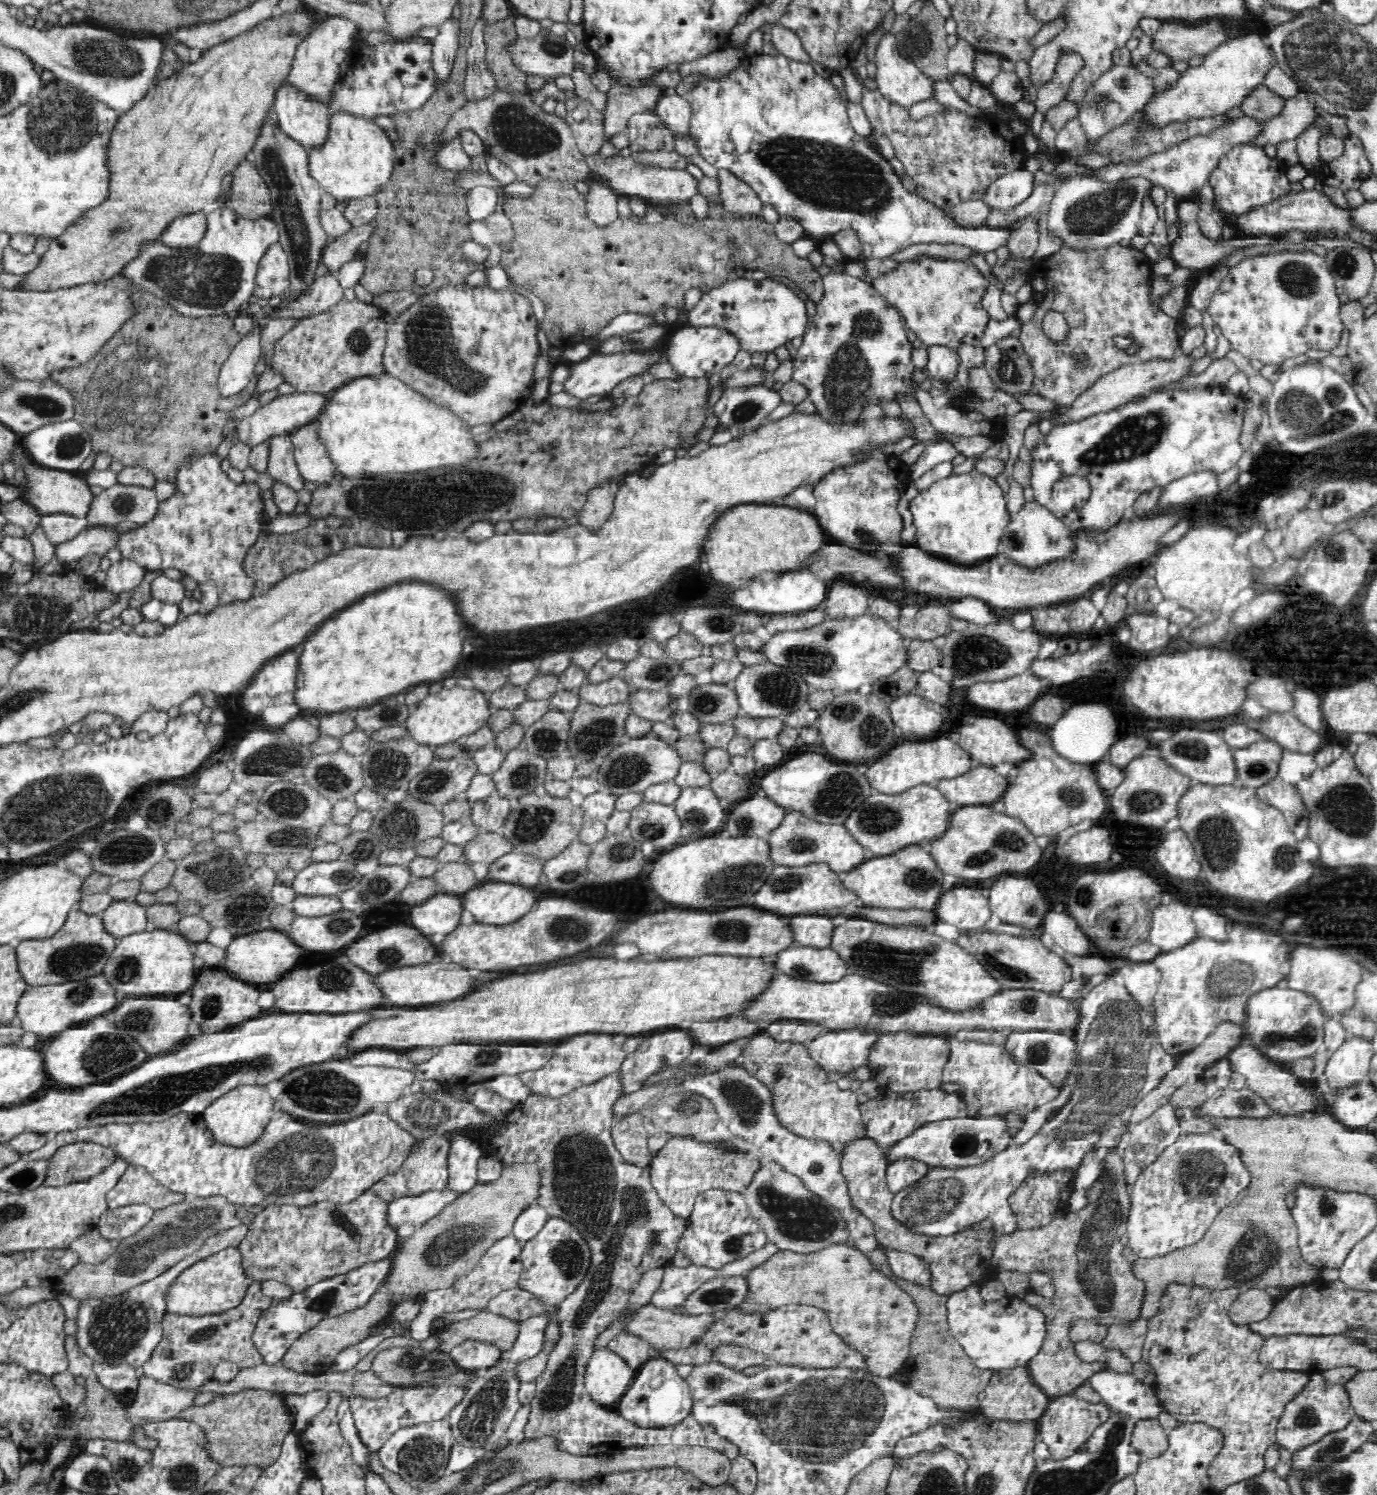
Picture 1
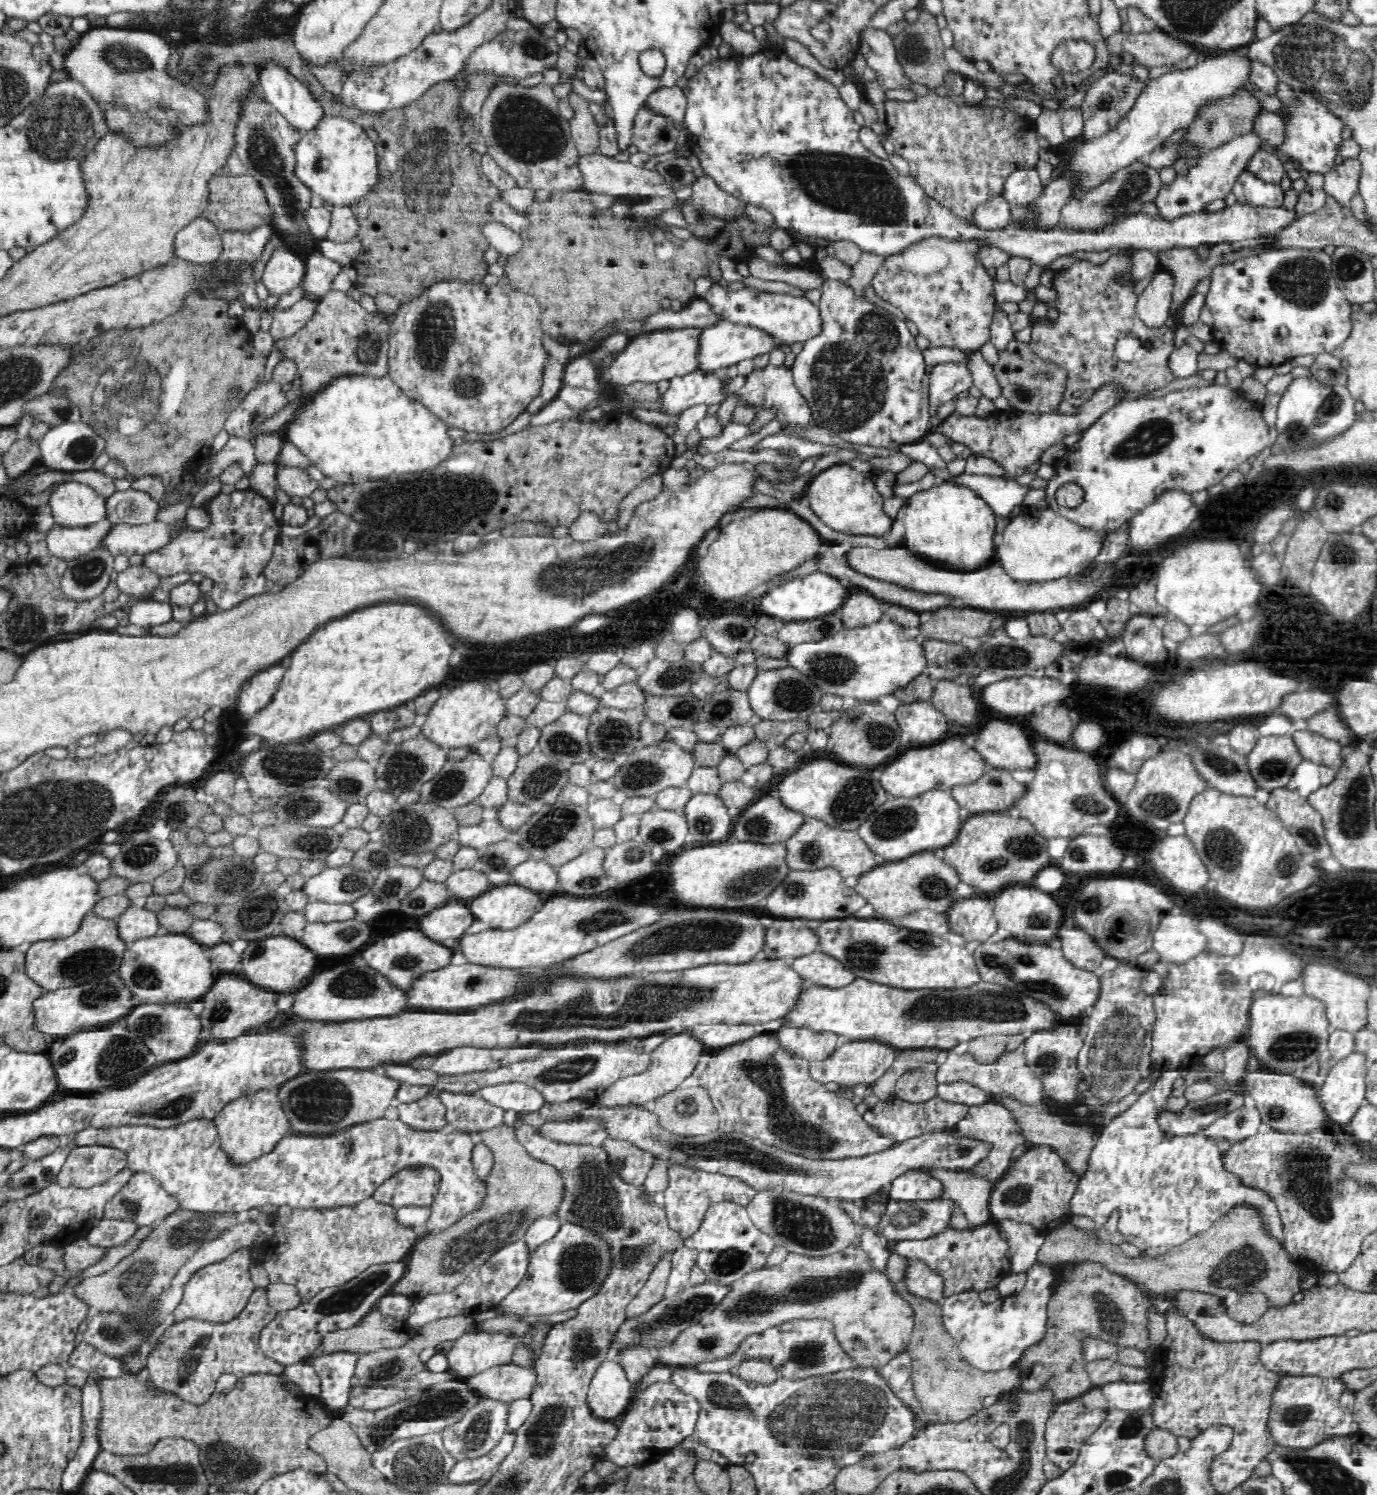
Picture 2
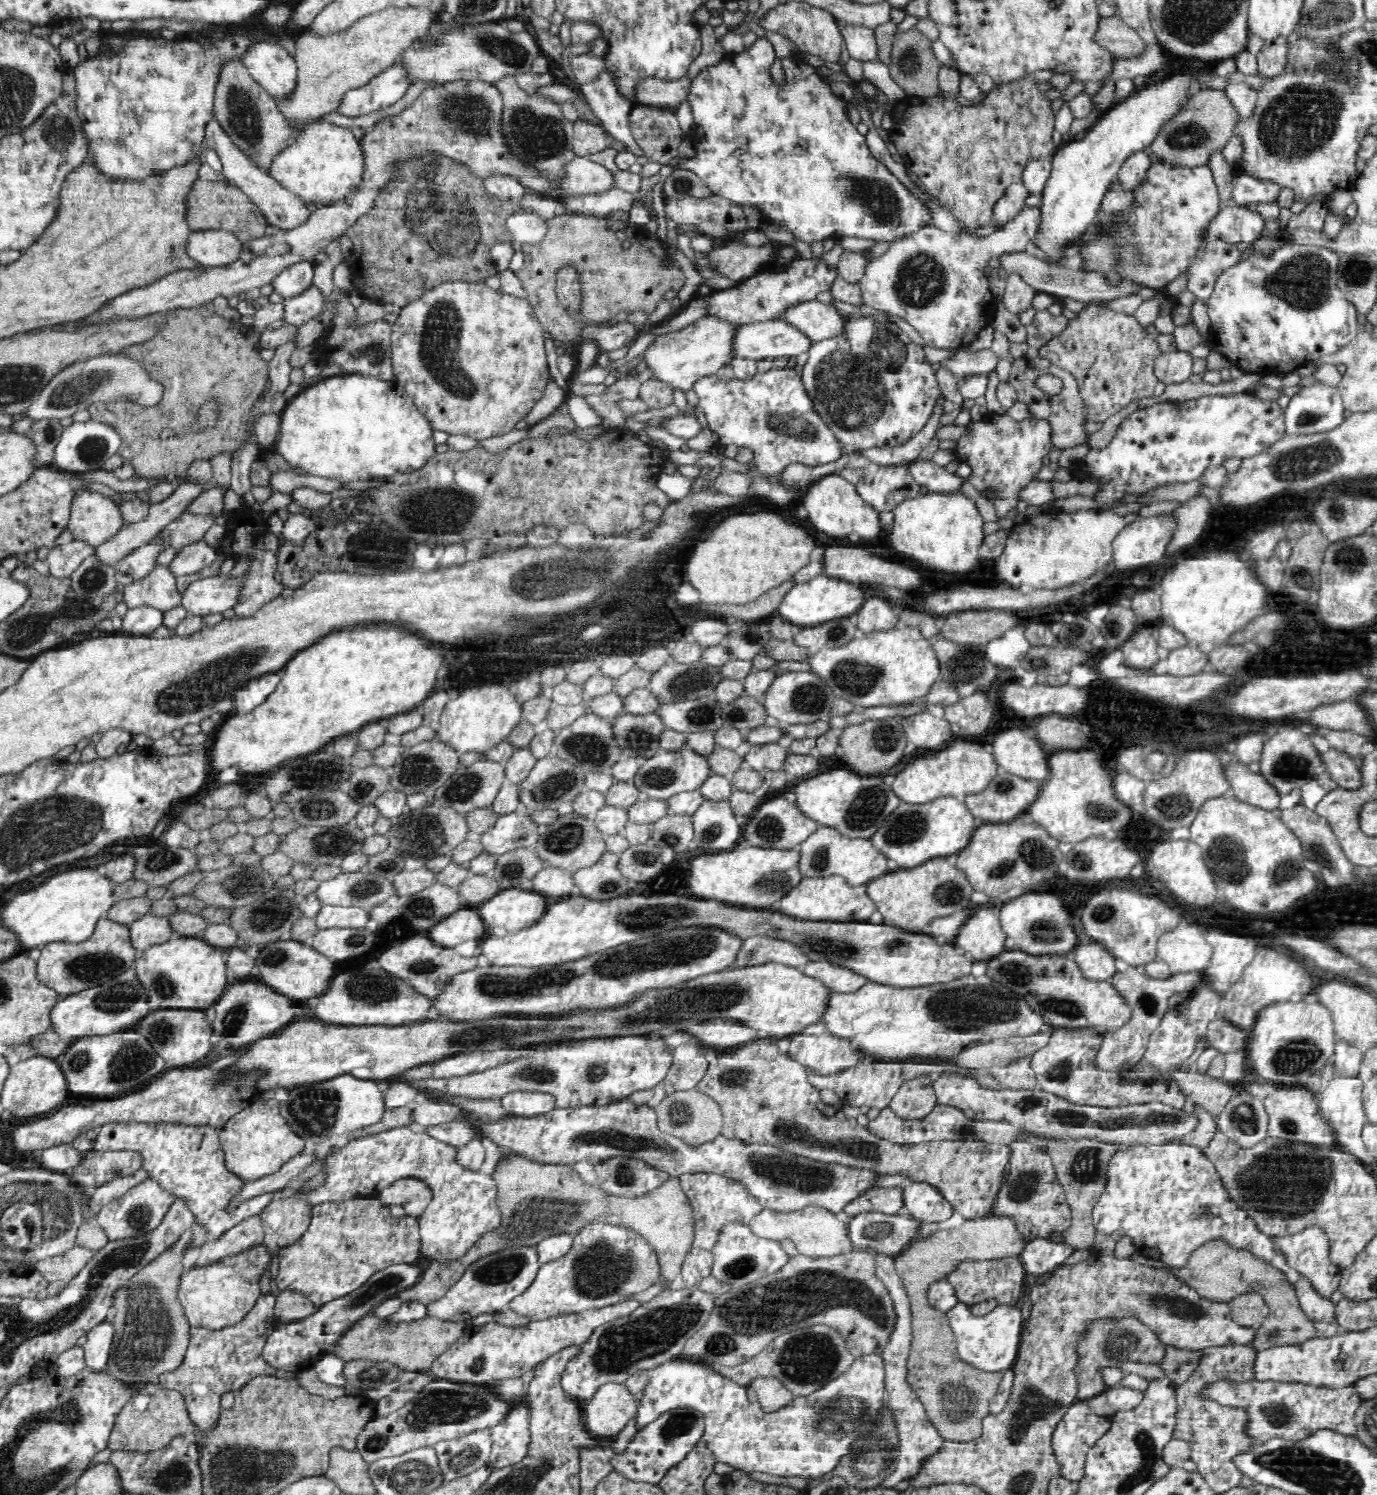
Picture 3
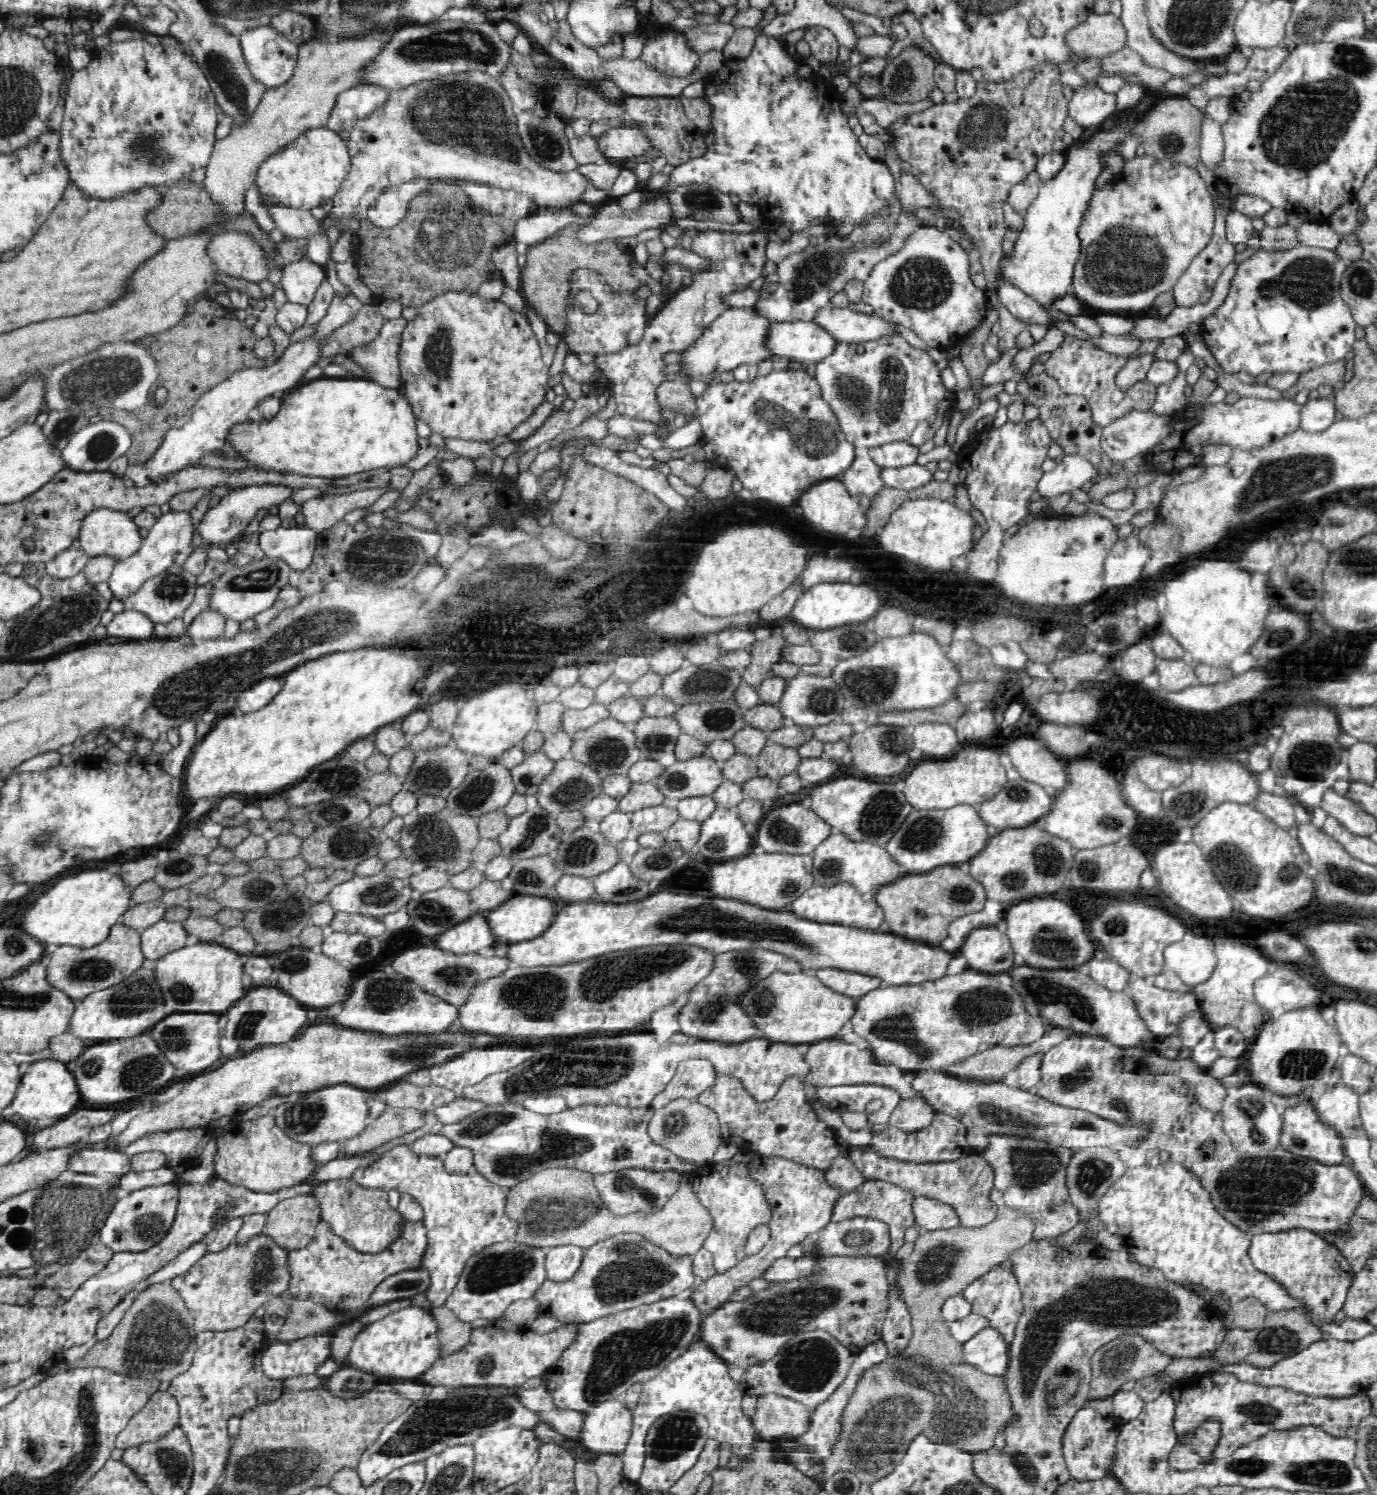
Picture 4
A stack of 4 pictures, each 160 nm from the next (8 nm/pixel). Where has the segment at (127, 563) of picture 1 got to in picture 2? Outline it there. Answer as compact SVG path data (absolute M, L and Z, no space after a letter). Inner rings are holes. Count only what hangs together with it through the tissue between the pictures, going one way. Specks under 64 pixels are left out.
M128 565L118 573L115 586L129 597L147 598L158 586L160 587L160 576L144 565Z

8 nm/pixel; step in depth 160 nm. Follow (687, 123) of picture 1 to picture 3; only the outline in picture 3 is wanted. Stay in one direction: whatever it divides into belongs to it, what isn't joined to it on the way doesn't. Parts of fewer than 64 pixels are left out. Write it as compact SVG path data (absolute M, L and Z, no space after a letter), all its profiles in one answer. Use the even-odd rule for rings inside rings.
M686 77L676 81L644 78L644 82L636 88L638 105L646 105L658 109L675 112L684 100L687 100L691 81Z

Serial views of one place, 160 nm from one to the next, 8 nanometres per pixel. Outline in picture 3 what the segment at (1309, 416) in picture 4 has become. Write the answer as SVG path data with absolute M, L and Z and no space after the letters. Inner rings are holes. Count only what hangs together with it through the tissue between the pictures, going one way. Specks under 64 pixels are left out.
M1322 383L1299 386L1290 392L1290 402L1283 408L1285 434L1330 432L1344 422L1344 410L1337 386Z

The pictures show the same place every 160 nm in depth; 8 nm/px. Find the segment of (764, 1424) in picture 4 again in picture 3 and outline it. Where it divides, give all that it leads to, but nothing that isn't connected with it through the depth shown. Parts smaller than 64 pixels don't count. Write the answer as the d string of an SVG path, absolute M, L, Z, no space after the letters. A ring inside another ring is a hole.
M774 1376L752 1377L746 1387L757 1394L757 1400L766 1411L775 1411L791 1401L792 1393Z

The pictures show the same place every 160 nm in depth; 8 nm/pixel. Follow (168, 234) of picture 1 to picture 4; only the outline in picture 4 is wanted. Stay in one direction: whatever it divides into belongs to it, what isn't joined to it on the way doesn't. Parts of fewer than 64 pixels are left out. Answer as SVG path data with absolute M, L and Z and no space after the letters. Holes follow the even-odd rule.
M223 232L207 239L204 253L214 269L256 283L268 277L264 250L249 234Z

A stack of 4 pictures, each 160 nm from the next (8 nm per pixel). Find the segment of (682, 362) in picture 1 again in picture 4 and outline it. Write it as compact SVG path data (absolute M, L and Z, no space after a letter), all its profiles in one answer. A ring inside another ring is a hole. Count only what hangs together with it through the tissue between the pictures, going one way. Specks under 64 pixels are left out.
M810 320L770 323L761 344L771 357L784 356L807 366L829 355L836 340Z

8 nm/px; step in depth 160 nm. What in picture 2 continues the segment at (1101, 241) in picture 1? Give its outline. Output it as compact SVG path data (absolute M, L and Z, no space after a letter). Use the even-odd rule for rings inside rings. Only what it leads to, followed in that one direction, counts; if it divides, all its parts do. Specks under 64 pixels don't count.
M1138 160L1118 170L1108 182L1102 182L1086 192L1072 195L1066 204L1061 205L1059 223L1066 230L1089 230L1089 232L1106 230L1108 226L1114 226L1116 222L1128 216L1142 213L1142 206L1154 201L1161 188L1162 183L1156 170L1144 166Z

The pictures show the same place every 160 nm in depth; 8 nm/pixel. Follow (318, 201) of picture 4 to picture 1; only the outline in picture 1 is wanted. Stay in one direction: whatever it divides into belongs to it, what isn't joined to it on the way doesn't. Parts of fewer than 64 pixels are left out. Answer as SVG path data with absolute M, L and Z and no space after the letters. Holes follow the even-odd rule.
M332 112L329 128L329 140L326 145L322 149L308 151L311 176L320 184L322 191L333 195L338 202L357 200L380 193L381 189L391 180L395 170L394 162L397 150L395 150L395 142L392 142L390 134L382 126L378 126L374 120L355 116L348 112Z

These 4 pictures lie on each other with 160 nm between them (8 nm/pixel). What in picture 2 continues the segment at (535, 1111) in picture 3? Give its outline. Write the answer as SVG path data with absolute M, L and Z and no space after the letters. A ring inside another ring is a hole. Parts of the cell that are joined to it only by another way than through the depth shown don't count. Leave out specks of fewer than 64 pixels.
M522 1082L486 1086L477 1091L489 1104L504 1110L503 1123L508 1126L513 1126L518 1112L534 1112L546 1104L539 1090Z

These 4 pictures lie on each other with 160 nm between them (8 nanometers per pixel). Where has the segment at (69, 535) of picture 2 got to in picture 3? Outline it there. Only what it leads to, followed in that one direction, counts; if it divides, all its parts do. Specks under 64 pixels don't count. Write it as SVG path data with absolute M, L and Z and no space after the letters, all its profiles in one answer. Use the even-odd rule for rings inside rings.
M70 539L61 545L54 545L47 556L52 575L60 578L69 577L85 558L96 555L96 545L88 541Z

